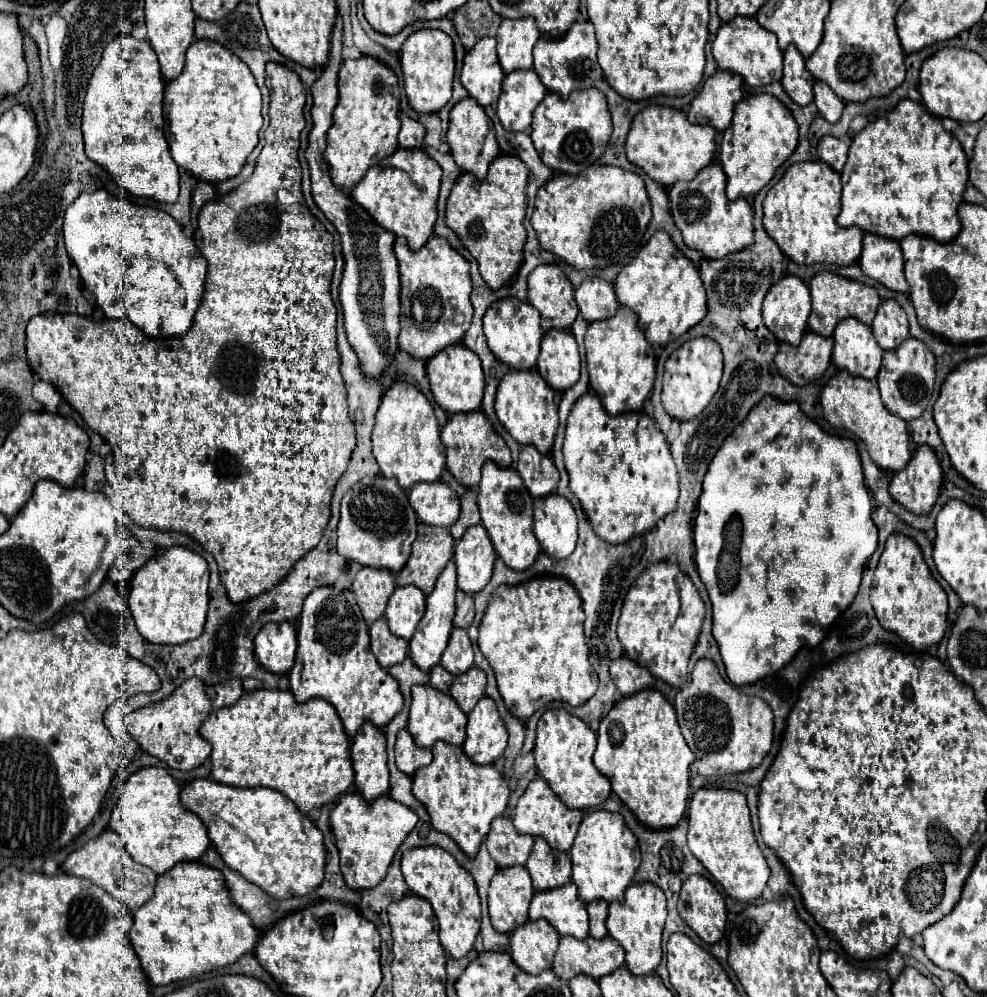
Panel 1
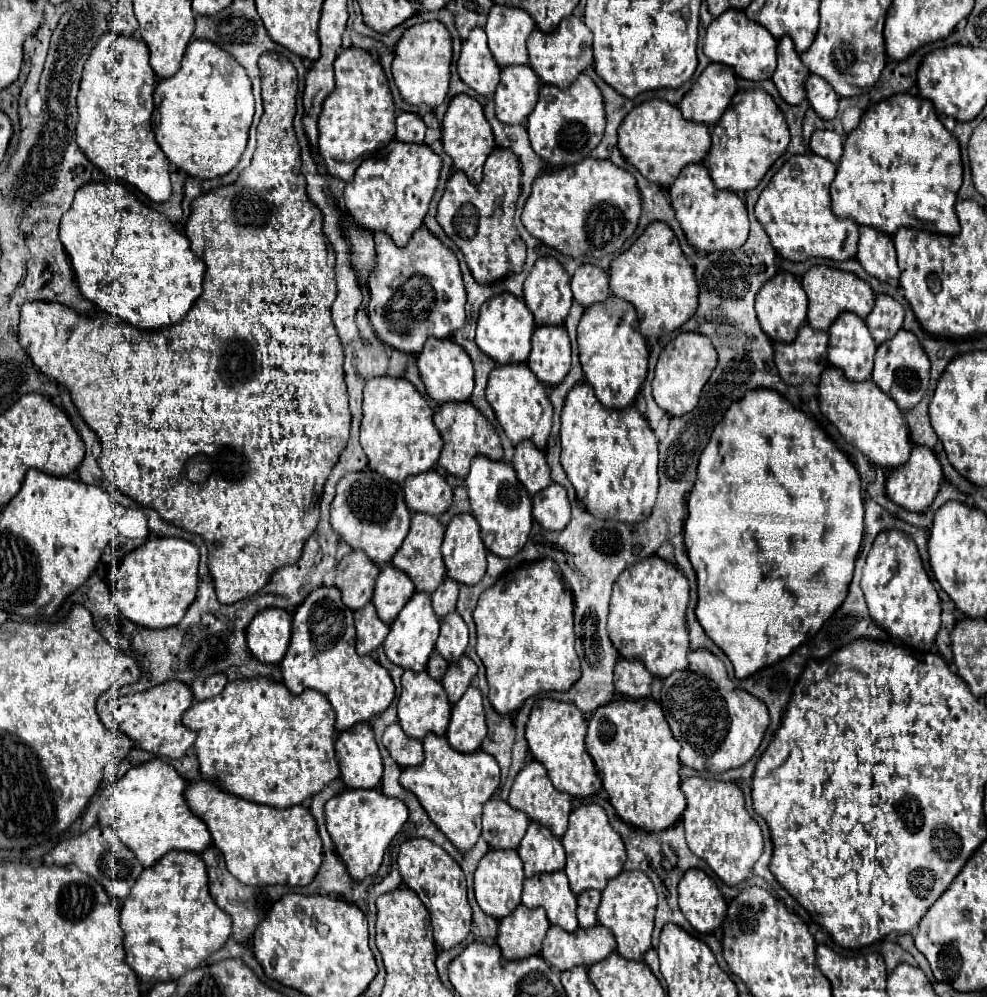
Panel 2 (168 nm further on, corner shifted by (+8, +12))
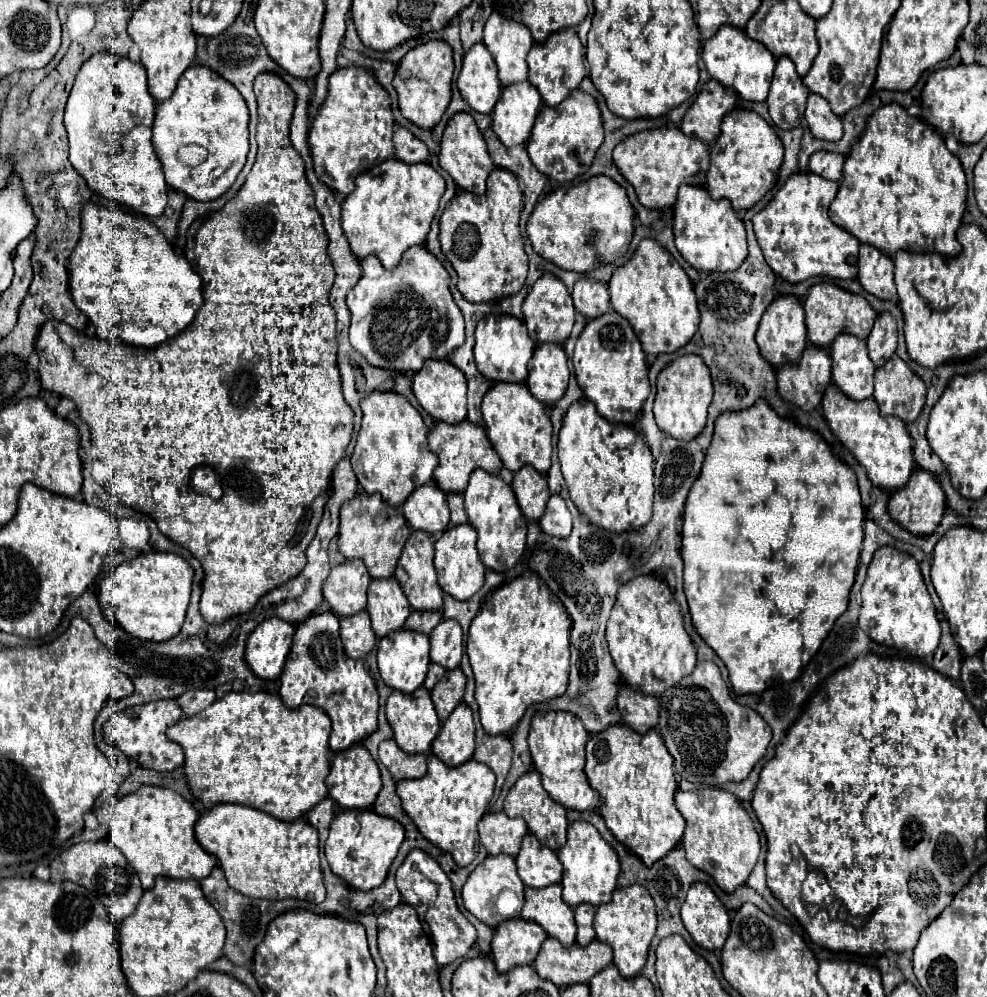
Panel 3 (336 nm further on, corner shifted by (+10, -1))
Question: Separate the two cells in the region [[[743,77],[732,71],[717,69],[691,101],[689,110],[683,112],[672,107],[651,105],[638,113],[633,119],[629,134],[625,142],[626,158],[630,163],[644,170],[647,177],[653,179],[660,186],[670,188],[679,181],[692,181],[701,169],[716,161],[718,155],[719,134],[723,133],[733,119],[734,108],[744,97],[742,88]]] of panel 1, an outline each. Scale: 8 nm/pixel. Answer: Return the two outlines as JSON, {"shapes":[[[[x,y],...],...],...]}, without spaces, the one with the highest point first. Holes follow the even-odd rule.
{"shapes":[[[[717,69],[691,101],[687,119],[695,125],[710,126],[723,133],[733,119],[734,108],[744,97],[743,77],[732,71]]],[[[651,105],[638,113],[633,119],[629,134],[625,142],[626,158],[630,163],[644,170],[647,177],[653,179],[660,186],[670,188],[679,181],[692,181],[701,169],[716,161],[718,155],[719,134],[710,126],[695,125],[687,119],[686,112],[672,107]]]]}

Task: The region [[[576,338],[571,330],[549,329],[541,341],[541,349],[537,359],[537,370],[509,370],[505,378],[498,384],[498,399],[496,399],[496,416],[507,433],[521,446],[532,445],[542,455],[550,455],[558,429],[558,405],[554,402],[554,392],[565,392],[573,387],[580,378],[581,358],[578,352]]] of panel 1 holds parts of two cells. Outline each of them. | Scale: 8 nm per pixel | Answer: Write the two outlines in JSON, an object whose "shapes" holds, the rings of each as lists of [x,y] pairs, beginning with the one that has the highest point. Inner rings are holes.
{"shapes":[[[[549,329],[541,341],[537,370],[555,391],[565,392],[580,378],[581,358],[571,330]]],[[[509,370],[505,378],[498,384],[498,399],[496,399],[496,416],[507,433],[521,446],[532,445],[542,455],[550,455],[558,429],[558,405],[554,402],[554,389],[542,379],[538,370]]]]}

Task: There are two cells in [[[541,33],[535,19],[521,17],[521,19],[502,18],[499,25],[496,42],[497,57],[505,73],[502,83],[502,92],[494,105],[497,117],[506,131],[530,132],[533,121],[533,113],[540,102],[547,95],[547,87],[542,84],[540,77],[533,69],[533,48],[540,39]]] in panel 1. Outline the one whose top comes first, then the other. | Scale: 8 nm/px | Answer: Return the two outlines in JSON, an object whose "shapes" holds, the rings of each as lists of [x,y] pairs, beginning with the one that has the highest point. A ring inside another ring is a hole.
{"shapes":[[[[532,17],[502,18],[495,38],[498,61],[505,75],[533,68],[533,48],[540,36]]],[[[533,68],[504,76],[502,92],[494,105],[506,131],[530,132],[533,113],[547,95],[547,87]]]]}

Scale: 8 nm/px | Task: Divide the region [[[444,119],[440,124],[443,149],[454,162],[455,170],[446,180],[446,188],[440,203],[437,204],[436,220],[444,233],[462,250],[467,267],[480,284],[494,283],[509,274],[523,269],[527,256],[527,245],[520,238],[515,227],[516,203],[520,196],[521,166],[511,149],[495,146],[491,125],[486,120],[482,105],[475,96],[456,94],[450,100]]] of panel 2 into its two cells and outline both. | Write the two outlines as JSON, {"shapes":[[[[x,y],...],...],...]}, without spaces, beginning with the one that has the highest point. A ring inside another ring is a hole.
{"shapes":[[[[456,94],[450,100],[445,114],[440,124],[443,149],[454,162],[455,170],[464,172],[468,176],[468,180],[478,186],[482,182],[486,158],[495,149],[495,138],[482,105],[475,99],[475,96]]],[[[495,146],[486,158],[482,182],[473,185],[461,170],[454,170],[437,204],[436,220],[444,233],[462,250],[467,267],[480,284],[494,283],[523,269],[527,245],[515,227],[516,203],[520,196],[521,166],[511,149]]]]}

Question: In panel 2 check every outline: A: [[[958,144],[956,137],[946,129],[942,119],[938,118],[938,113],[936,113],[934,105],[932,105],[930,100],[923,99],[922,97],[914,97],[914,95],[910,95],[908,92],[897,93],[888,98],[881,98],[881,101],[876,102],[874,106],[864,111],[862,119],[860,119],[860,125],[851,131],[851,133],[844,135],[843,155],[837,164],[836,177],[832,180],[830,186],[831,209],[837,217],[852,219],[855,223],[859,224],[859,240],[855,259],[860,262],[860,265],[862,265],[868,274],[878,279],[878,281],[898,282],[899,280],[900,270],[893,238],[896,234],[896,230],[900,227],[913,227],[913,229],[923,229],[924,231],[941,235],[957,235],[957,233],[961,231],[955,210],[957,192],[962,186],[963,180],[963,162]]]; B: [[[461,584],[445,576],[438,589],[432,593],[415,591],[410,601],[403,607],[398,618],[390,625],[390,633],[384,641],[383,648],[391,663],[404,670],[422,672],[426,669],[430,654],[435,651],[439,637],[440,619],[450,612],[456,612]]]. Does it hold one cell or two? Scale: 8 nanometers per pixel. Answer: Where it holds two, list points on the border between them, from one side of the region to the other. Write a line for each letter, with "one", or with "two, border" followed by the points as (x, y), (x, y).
A: two, border (859, 226), (873, 226), (893, 237)
B: two, border (431, 593), (430, 605), (440, 618)

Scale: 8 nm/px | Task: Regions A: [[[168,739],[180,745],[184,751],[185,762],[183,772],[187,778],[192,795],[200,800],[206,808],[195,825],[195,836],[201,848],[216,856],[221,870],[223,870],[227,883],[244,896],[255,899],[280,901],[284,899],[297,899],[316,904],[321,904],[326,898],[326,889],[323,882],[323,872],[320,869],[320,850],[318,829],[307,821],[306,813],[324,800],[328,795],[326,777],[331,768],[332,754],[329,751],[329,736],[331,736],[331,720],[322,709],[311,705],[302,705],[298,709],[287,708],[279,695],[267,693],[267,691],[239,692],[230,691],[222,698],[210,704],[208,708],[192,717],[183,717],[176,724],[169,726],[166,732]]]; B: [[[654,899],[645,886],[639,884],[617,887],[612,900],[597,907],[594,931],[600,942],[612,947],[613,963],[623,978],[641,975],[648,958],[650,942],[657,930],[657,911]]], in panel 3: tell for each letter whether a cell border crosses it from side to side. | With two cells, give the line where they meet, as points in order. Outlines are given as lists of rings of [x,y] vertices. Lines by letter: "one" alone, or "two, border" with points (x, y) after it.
A: two, border (206, 810), (218, 803), (239, 803), (261, 809), (283, 820), (303, 817)
B: one

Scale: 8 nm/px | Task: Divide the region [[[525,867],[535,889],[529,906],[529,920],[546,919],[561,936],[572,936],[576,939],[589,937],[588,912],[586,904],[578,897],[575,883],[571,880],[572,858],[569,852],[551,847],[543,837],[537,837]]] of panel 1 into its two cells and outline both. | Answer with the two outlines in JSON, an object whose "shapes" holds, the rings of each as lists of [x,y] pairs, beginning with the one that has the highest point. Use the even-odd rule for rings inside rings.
{"shapes":[[[[543,837],[535,838],[525,867],[535,891],[563,887],[572,879],[572,858],[569,852],[551,847]]],[[[572,880],[563,887],[535,891],[529,906],[529,920],[546,919],[561,936],[586,939],[589,917],[586,904],[577,893]]]]}

